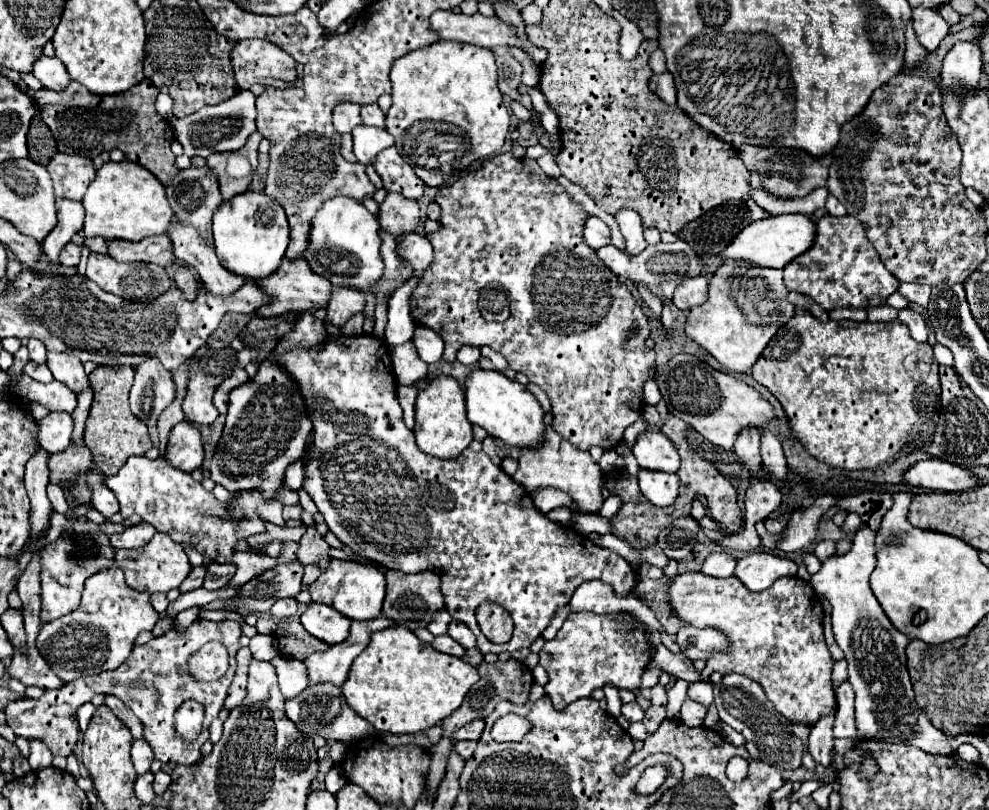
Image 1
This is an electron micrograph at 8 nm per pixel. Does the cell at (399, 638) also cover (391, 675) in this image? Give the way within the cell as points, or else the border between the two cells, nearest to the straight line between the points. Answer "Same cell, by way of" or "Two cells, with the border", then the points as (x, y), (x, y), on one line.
Same cell, by way of (398, 657)

